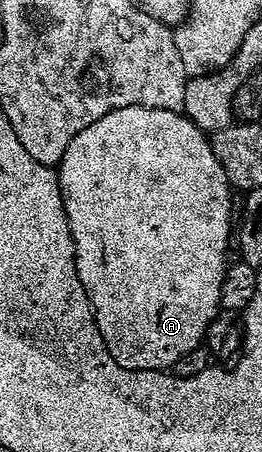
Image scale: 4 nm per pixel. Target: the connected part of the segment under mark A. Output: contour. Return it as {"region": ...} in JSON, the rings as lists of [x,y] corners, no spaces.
{"region":[[[144,106],[117,108],[113,112],[101,116],[101,120],[93,120],[93,124],[89,124],[89,128],[81,128],[81,132],[77,132],[77,136],[73,136],[73,140],[69,140],[69,144],[65,148],[65,156],[58,164],[57,173],[59,176],[61,196],[63,197],[65,216],[69,220],[69,228],[71,229],[73,244],[75,245],[75,267],[77,268],[77,276],[85,288],[87,299],[91,305],[91,311],[95,314],[95,323],[99,329],[99,335],[101,336],[101,340],[105,340],[105,348],[109,352],[109,356],[113,356],[113,360],[117,360],[117,364],[121,364],[121,368],[129,368],[130,370],[170,371],[173,363],[181,360],[181,356],[185,356],[185,352],[193,352],[204,345],[209,324],[219,315],[221,309],[219,305],[219,301],[221,300],[221,280],[225,276],[229,265],[227,245],[229,245],[230,242],[232,245],[233,242],[233,210],[231,214],[231,194],[233,195],[233,187],[229,179],[225,176],[225,168],[221,168],[217,156],[213,156],[210,137],[208,137],[205,131],[197,124],[193,124],[186,114],[178,110],[158,110],[157,108],[145,108]]]}

